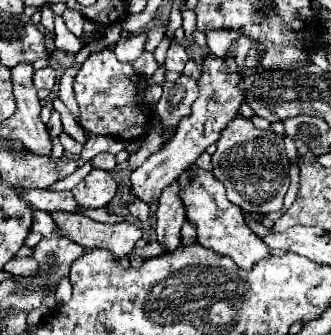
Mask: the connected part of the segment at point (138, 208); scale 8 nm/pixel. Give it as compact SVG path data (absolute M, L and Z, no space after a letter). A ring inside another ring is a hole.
M132 200L132 206L128 208L128 212L130 212L132 216L136 216L138 220L146 220L148 214L150 214L150 208L148 208L148 204L142 202L142 200Z

